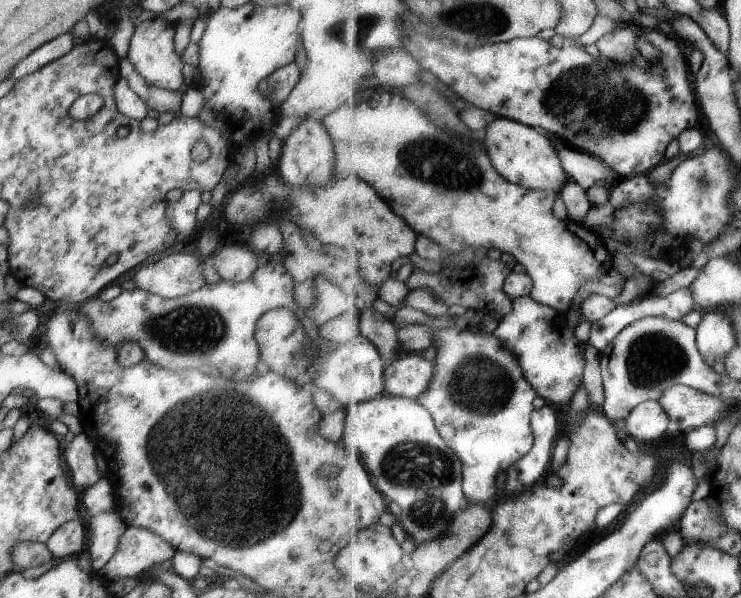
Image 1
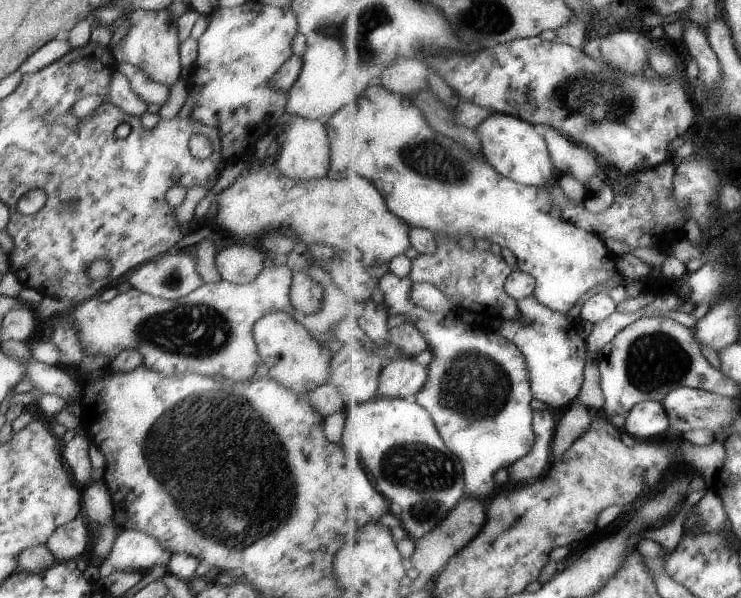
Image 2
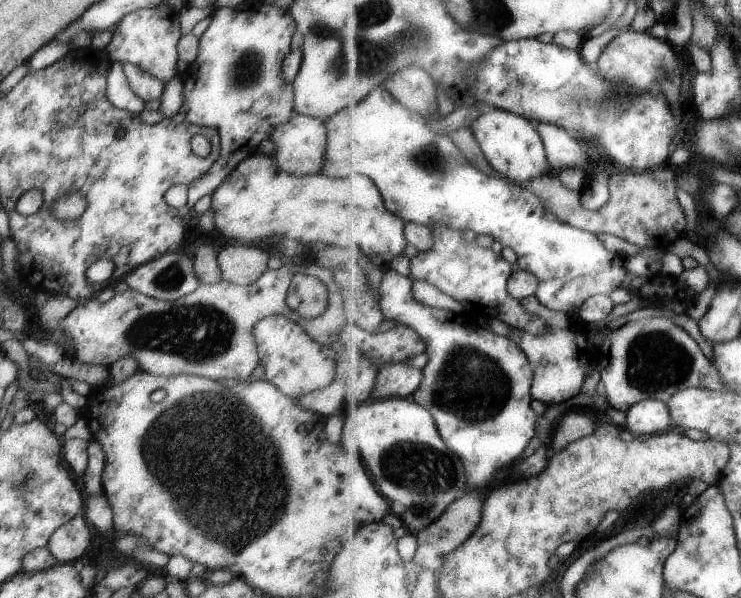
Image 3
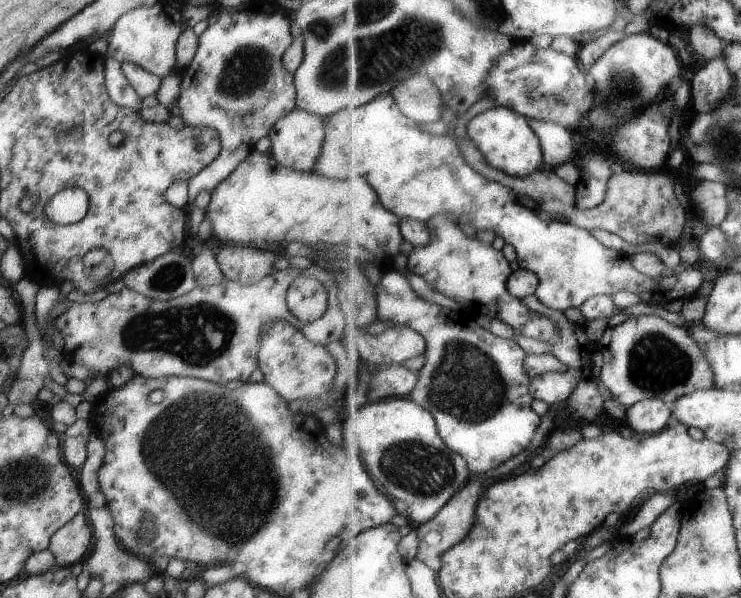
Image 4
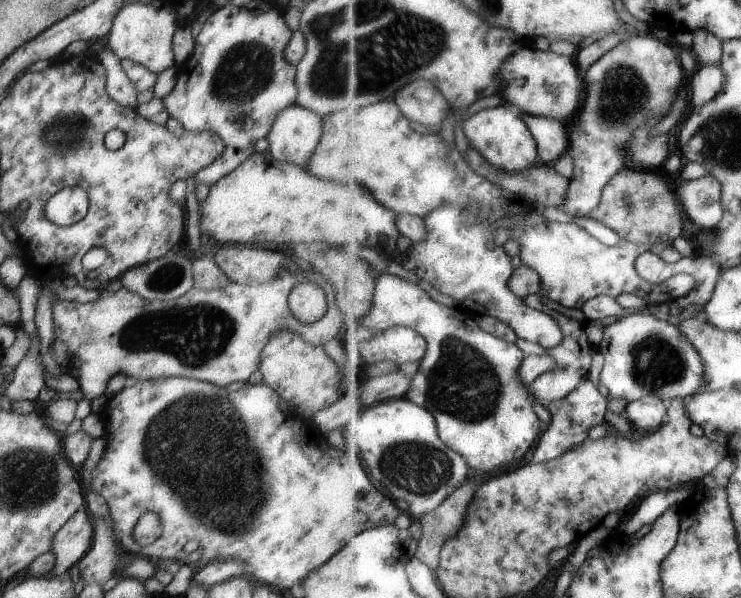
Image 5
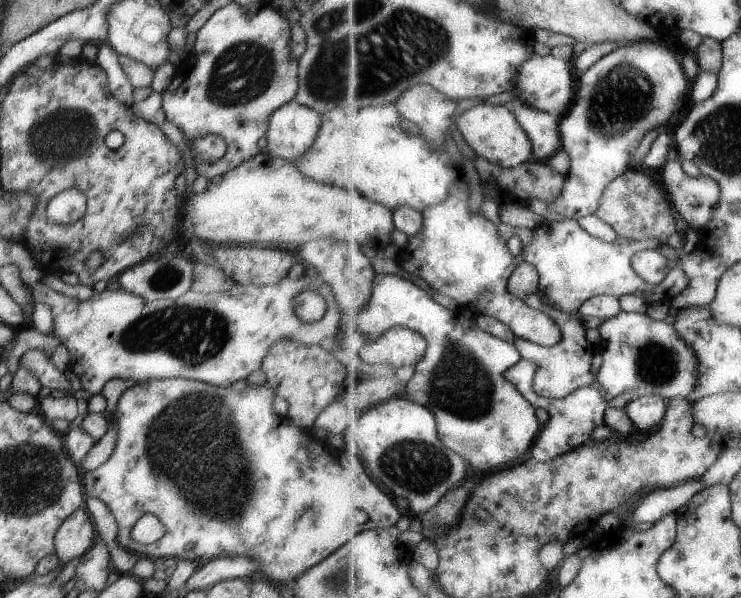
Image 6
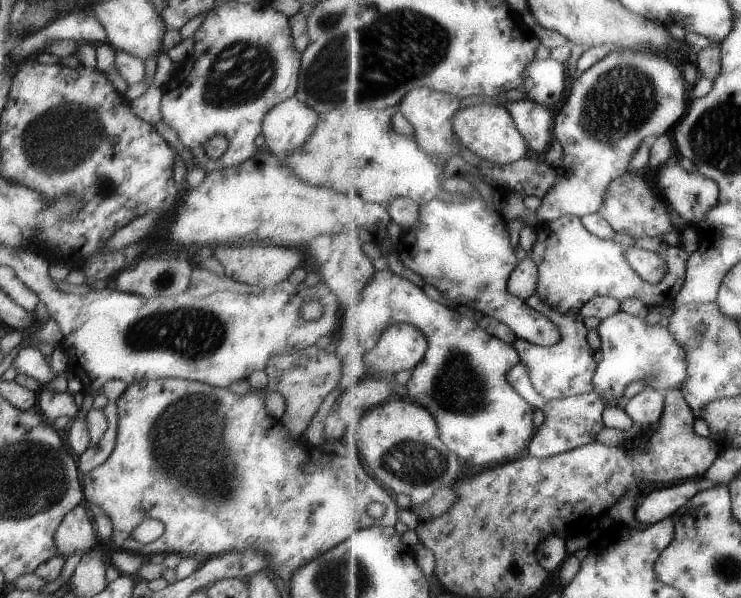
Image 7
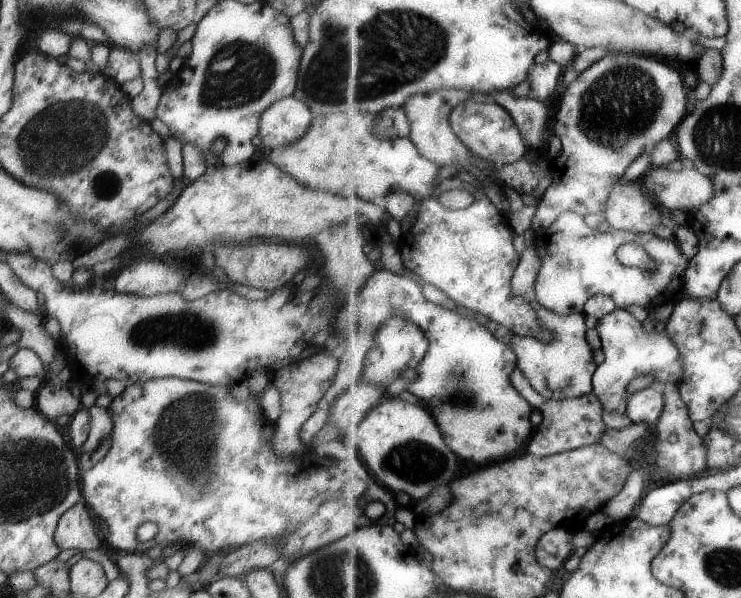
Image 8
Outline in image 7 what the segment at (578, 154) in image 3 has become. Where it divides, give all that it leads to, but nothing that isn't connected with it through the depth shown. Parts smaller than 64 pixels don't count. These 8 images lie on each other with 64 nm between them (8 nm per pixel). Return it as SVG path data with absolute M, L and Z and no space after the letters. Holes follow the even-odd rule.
M527 98L508 102L505 106L526 136L530 148L535 152L546 153L556 140L553 112L546 106Z

